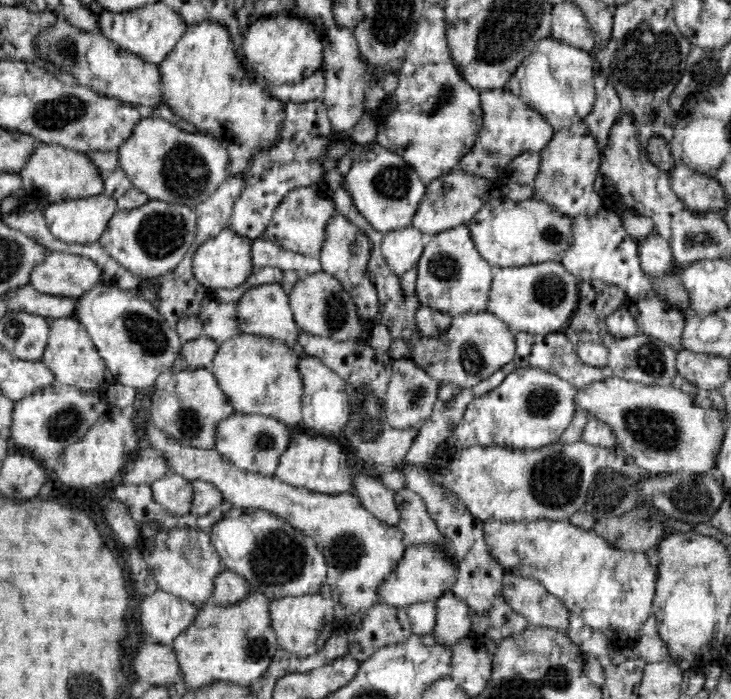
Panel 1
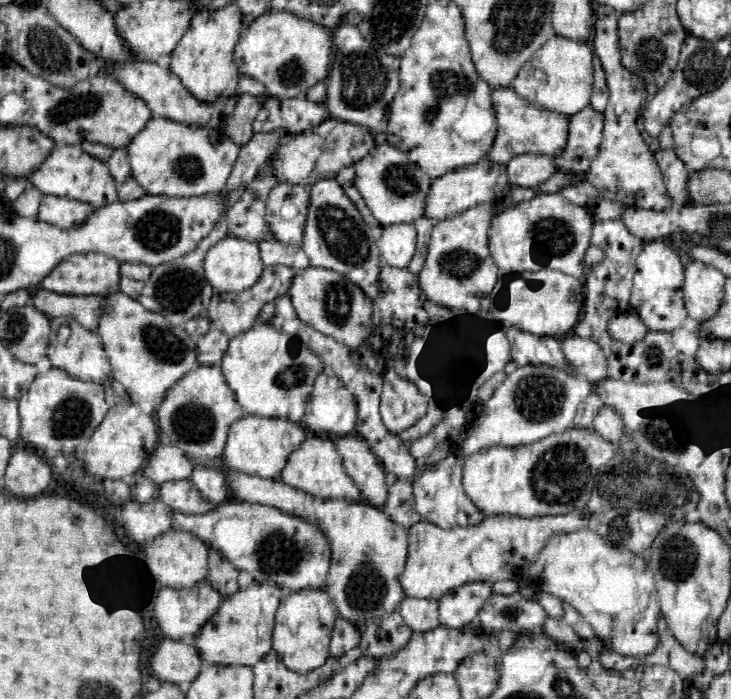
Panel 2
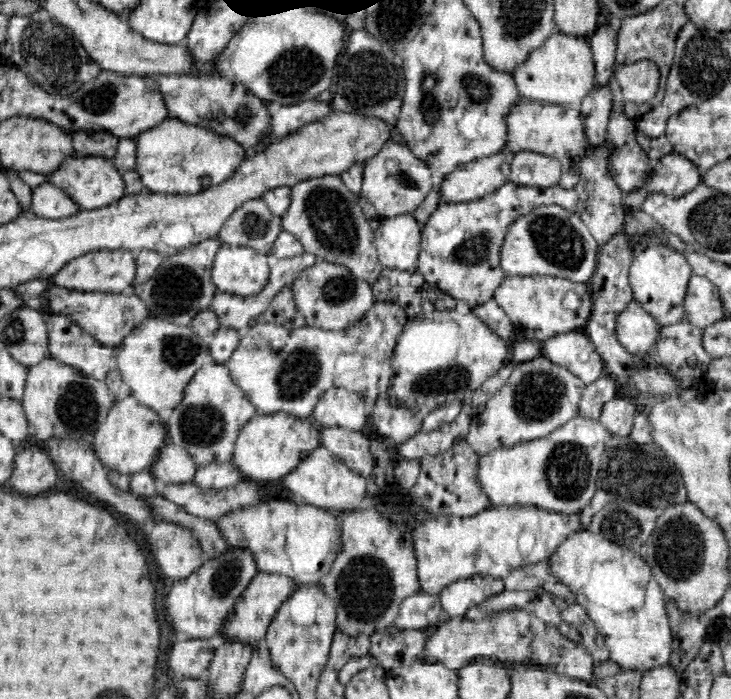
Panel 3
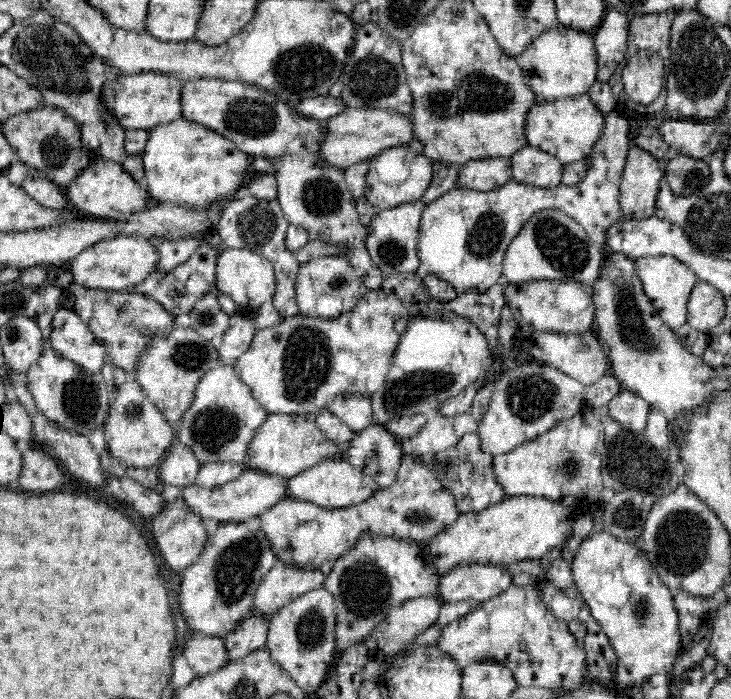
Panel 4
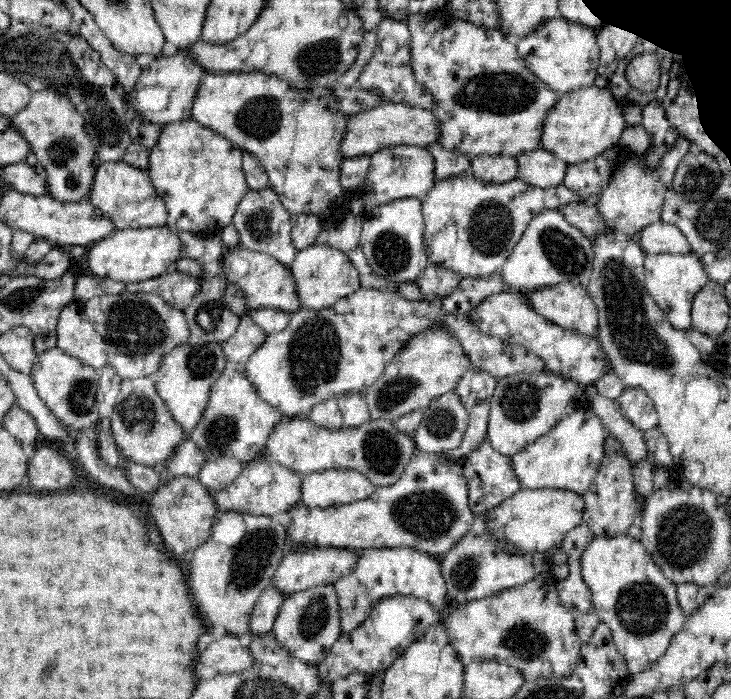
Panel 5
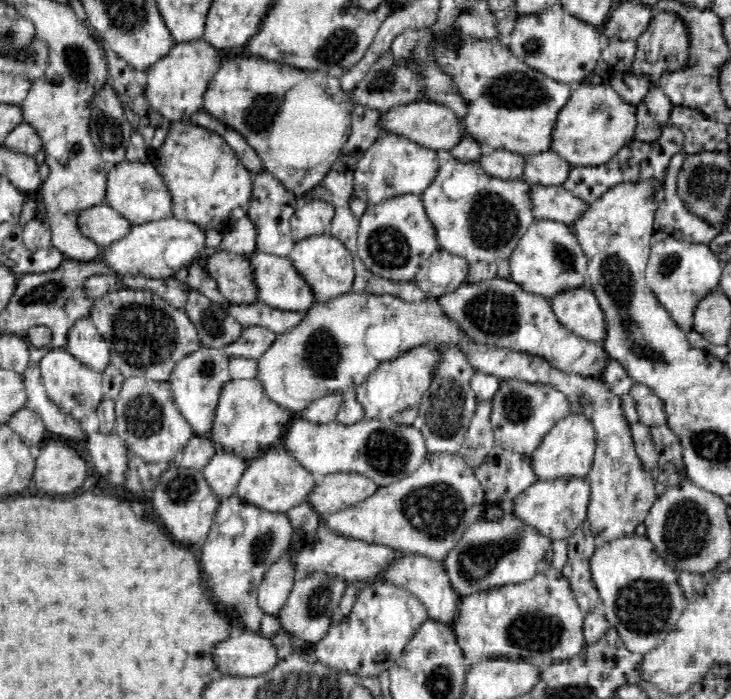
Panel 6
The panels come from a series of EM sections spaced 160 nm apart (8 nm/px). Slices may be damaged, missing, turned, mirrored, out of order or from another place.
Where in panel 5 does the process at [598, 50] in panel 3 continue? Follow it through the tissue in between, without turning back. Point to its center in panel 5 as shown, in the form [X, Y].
[617, 36]

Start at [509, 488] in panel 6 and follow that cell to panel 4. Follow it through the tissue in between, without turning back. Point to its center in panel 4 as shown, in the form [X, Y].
[467, 470]

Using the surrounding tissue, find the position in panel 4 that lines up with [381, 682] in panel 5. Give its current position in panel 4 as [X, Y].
[381, 682]

